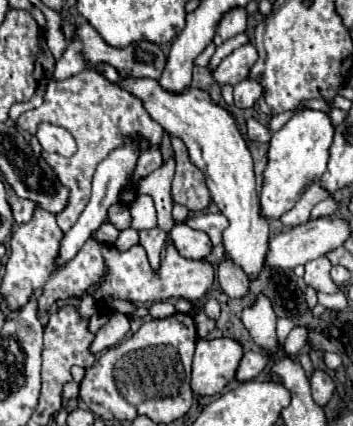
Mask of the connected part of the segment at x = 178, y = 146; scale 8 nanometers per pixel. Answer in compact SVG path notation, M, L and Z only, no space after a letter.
M171 136L171 144L177 156L177 170L171 184L171 198L175 204L187 206L187 210L207 210L213 204L211 192L205 182L205 174L189 160L187 146L181 138Z

